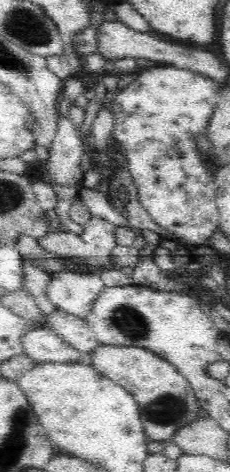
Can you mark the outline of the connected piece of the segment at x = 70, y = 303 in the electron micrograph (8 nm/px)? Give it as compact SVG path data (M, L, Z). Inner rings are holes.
M62 270L52 275L46 297L52 301L52 308L84 319L90 314L94 302L104 288L104 282L98 274Z

